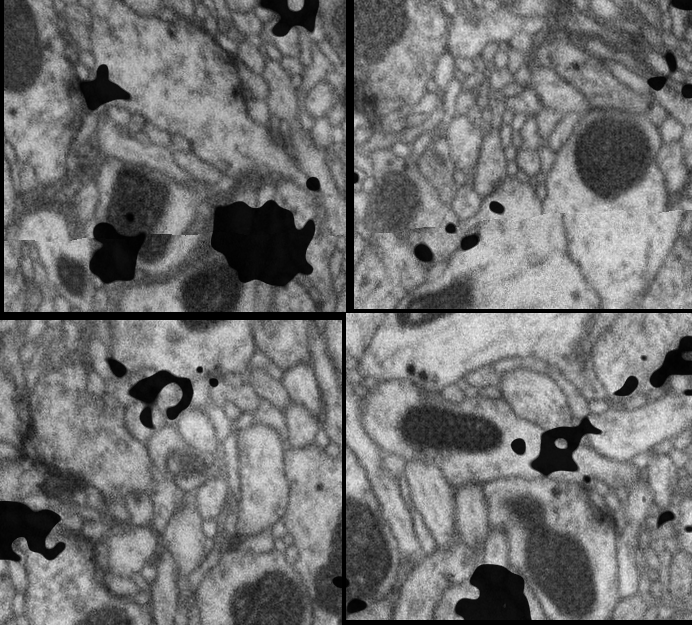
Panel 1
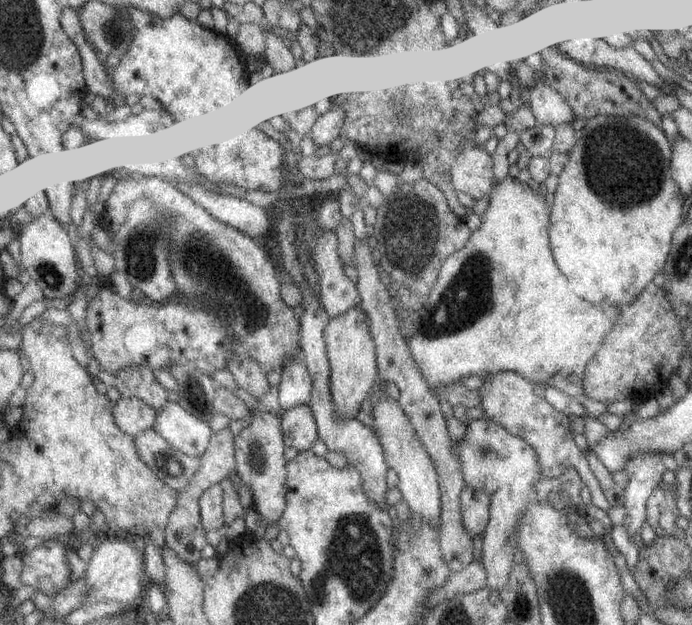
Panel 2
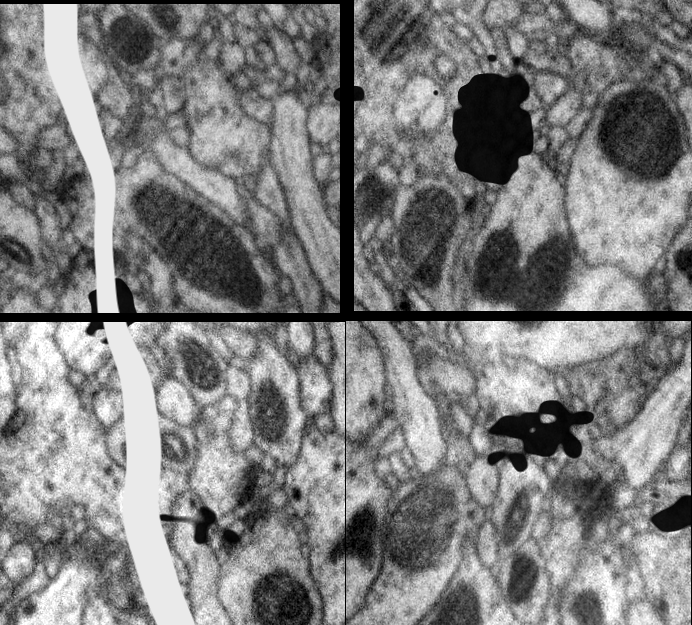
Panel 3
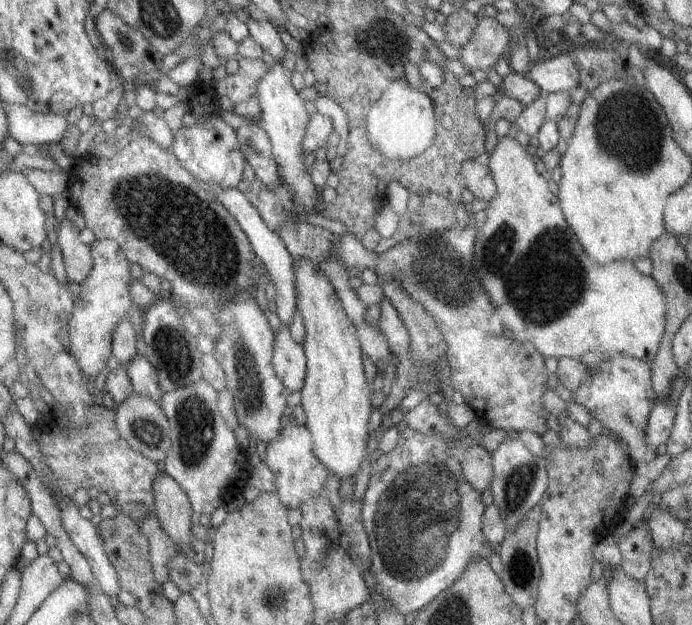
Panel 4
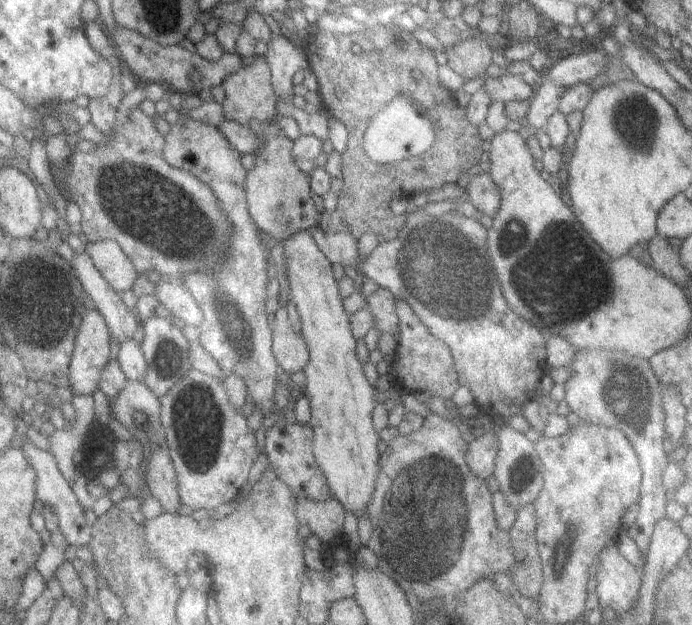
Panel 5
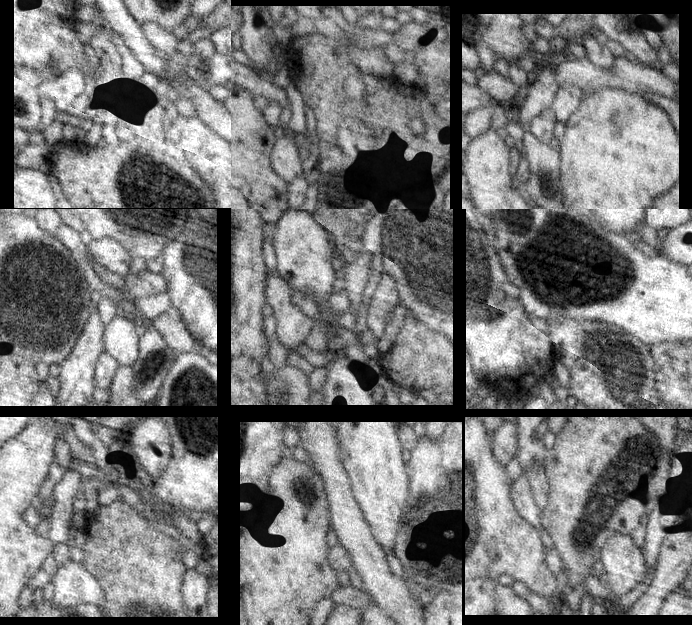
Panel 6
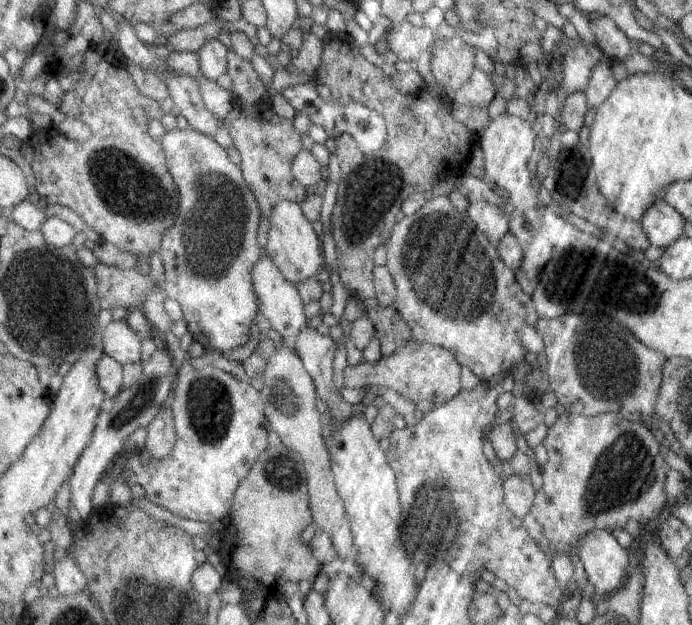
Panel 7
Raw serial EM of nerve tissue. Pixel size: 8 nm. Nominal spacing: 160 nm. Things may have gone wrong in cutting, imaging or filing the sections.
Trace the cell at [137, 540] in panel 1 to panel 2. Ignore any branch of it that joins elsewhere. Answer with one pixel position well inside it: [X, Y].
[114, 573]

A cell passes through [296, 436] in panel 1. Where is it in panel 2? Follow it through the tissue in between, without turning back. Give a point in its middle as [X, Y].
[301, 430]

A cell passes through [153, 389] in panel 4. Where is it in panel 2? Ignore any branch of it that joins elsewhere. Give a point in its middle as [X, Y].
[184, 431]

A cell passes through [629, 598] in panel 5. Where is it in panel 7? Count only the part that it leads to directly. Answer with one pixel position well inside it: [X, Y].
[605, 562]

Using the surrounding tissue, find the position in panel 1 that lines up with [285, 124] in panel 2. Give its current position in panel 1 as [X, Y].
[274, 107]

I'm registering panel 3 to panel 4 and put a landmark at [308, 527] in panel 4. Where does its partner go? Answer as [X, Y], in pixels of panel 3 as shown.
[320, 532]

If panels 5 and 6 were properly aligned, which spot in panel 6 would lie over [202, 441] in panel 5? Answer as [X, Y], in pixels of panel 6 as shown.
[199, 437]

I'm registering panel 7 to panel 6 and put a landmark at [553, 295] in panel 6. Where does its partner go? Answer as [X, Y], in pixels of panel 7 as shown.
[558, 308]

